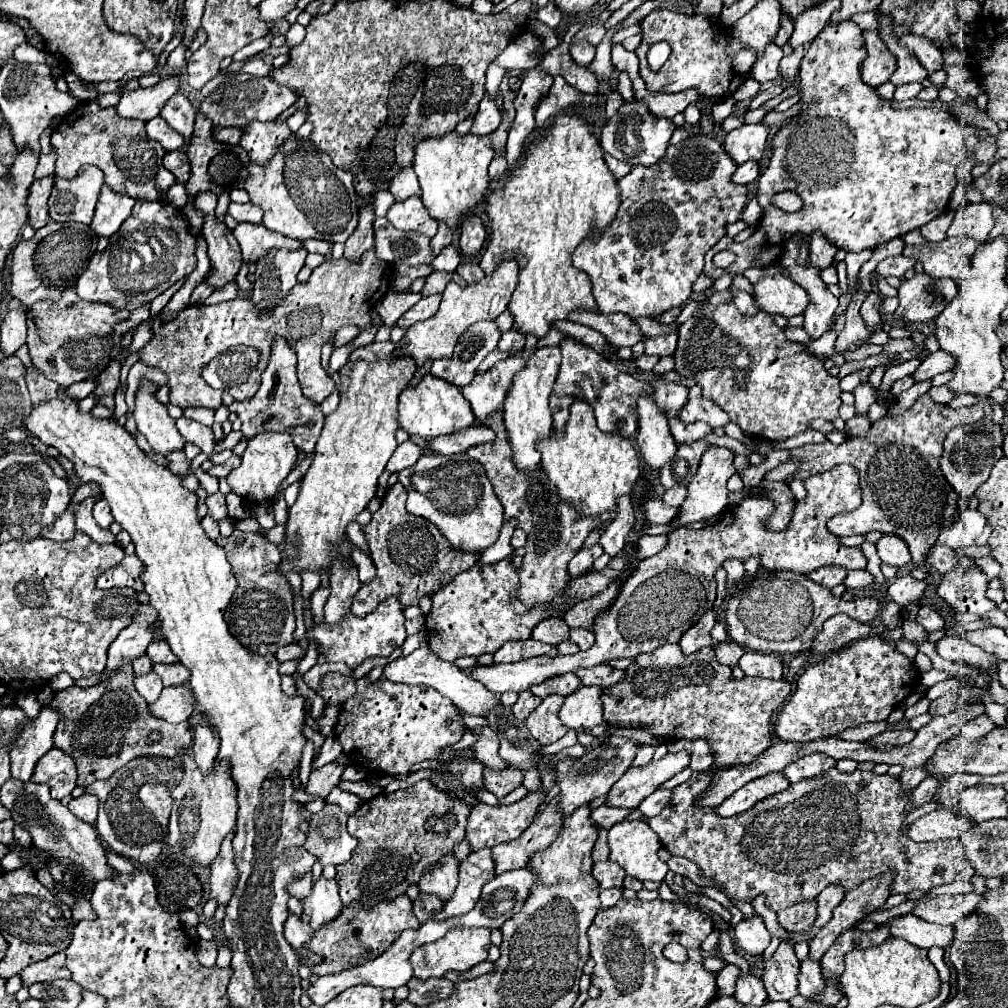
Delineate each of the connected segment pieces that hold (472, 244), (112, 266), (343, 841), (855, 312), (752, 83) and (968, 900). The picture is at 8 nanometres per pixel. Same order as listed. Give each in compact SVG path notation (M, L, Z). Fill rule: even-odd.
M471 215L469 219L461 221L461 237L459 237L459 247L465 257L475 257L485 241L485 225L481 223L479 217Z
M137 201L131 215L119 227L119 231L109 237L109 245L103 253L91 257L89 267L77 279L77 295L91 303L109 303L119 309L137 309L145 303L151 303L165 289L175 285L179 279L191 275L197 267L195 257L195 237L189 233L189 225L183 213L171 207L165 201Z
M325 801L325 807L307 819L309 829L303 847L309 847L321 863L339 865L349 861L357 839L347 833L347 817L339 805Z
M855 285L853 287L853 299L851 299L851 303L847 307L847 315L845 315L845 327L839 331L837 341L835 341L837 353L847 351L847 347L851 343L865 343L869 339L871 331L859 319L859 309L861 309L861 303L865 301L865 297L867 297L867 291L859 289L859 285Z
M749 77L749 79L733 93L733 99L735 99L735 101L747 101L747 99L753 99L753 97L759 93L759 89L761 89L761 85L759 85L753 77Z
M977 893L927 897L913 907L913 915L921 917L923 921L929 921L929 923L955 925L959 919L963 919L965 913L971 913L979 901L981 901L981 895L977 895Z

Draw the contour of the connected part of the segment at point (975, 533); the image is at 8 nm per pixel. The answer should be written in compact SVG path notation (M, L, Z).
M965 509L949 529L943 529L939 533L937 543L947 545L951 549L971 547L975 545L975 539L983 533L985 523L985 517L977 509Z

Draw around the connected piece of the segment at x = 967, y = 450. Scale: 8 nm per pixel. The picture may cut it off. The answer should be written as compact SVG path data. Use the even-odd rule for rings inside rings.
M979 419L977 423L961 425L949 431L943 443L941 471L961 497L971 497L977 491L977 487L989 479L993 461L999 461L1003 457L1003 439L1005 435L1001 431L1001 423L993 423L987 419Z

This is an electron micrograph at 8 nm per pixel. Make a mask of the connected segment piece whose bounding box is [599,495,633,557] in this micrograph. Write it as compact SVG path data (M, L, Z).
M621 495L621 497L617 497L617 517L615 517L615 521L611 521L605 527L601 541L599 541L607 555L615 557L621 551L621 547L625 545L625 539L629 535L629 527L633 527L631 499L629 499L629 495Z

